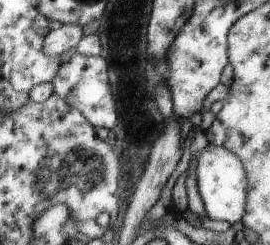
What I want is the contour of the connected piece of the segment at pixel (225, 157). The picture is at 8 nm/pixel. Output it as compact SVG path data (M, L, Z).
M209 143L202 150L195 171L198 192L207 217L211 220L229 221L231 224L239 221L245 215L247 203L247 171L243 167L243 161L232 151Z

